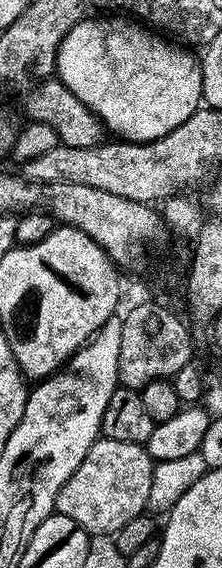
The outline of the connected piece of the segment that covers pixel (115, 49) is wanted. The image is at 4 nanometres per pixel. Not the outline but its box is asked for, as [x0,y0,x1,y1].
[55,17,201,143]

